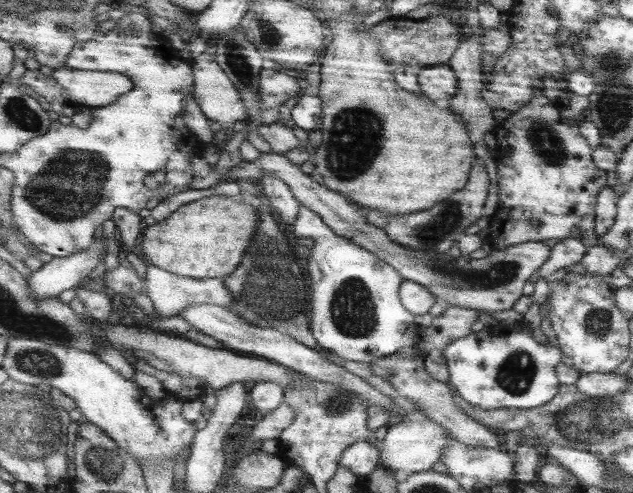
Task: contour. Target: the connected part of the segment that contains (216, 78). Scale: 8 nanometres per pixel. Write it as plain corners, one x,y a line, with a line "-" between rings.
213,46
211,49
199,54
192,62
192,65
196,82
194,97
206,116
218,122
224,128
232,128
238,120
247,119
247,111
244,108
244,101
240,96
240,91
220,66

